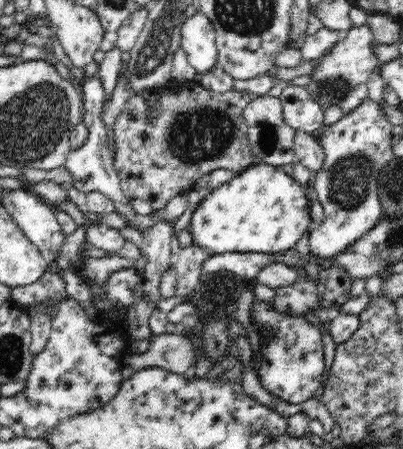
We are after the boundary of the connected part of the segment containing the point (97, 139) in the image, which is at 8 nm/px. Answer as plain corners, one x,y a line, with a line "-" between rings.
88,78
87,82
83,84
83,118
82,122
87,127
87,138
85,142
77,148
77,150
69,151
64,162
67,170
75,177
75,187
85,194
89,191
99,191
103,193
114,206
114,211
124,218
126,226
138,230
140,233
148,233
153,226
161,222
163,218
163,208
153,209
148,214
140,214
133,209
130,198
125,196
123,189
121,189
121,178
119,173
115,170
111,151
109,151
109,134
108,130
103,126
100,119
100,110
103,106
103,99
105,94
101,82
98,78

